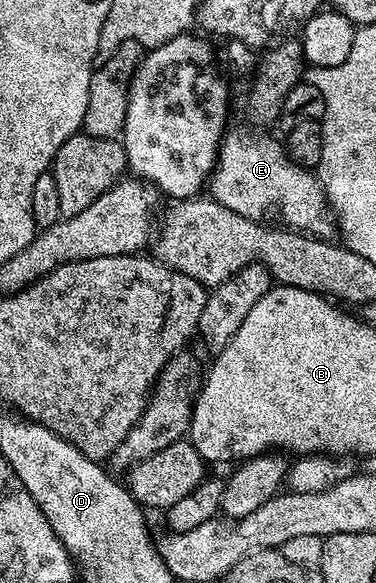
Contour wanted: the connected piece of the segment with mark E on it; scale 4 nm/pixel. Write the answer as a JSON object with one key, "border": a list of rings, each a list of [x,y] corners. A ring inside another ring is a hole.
{"border":[[[240,126],[229,127],[220,142],[219,157],[212,173],[209,176],[208,192],[211,199],[216,200],[220,205],[242,214],[243,217],[250,217],[252,220],[263,219],[268,212],[278,212],[287,227],[295,231],[301,231],[307,235],[317,238],[328,238],[335,233],[335,217],[328,206],[325,198],[324,188],[319,183],[319,177],[311,170],[296,164],[290,158],[287,147],[251,127],[242,128]]]}

